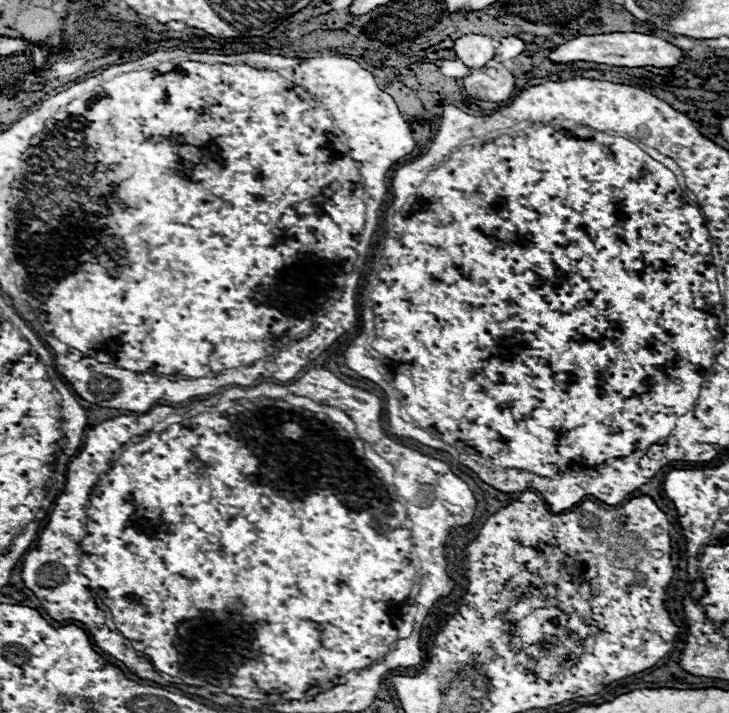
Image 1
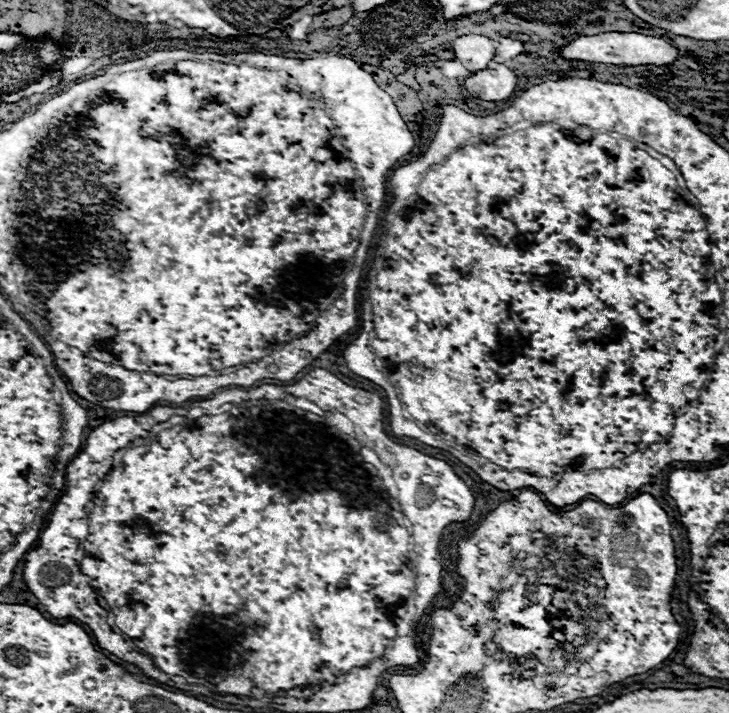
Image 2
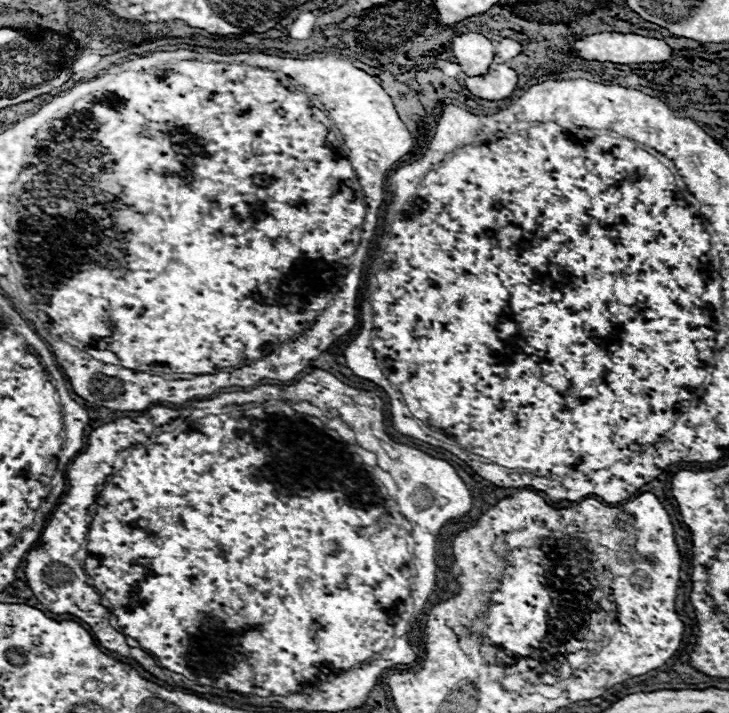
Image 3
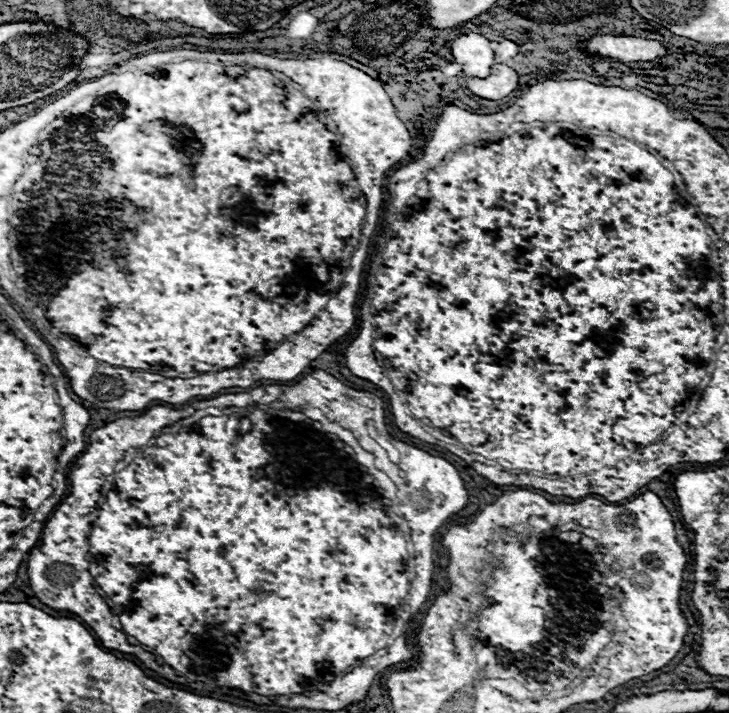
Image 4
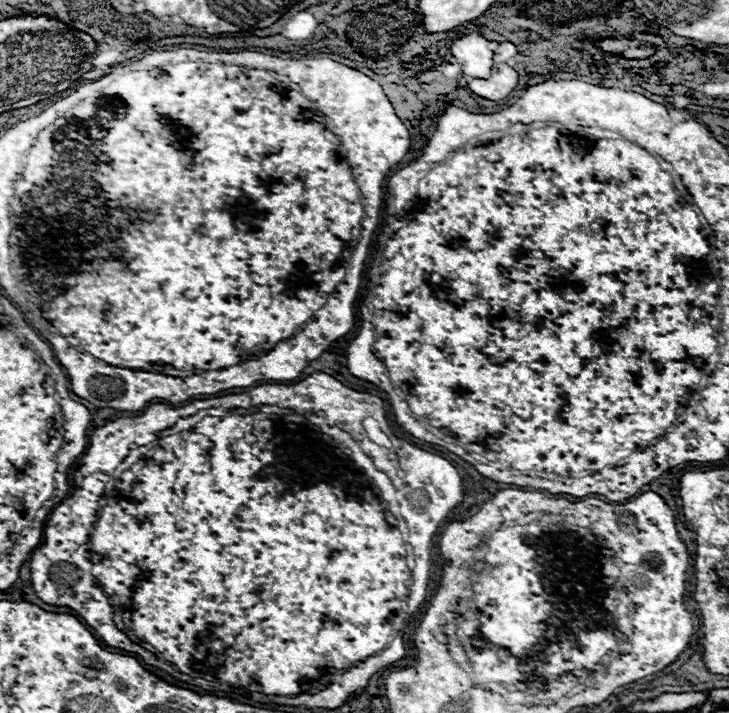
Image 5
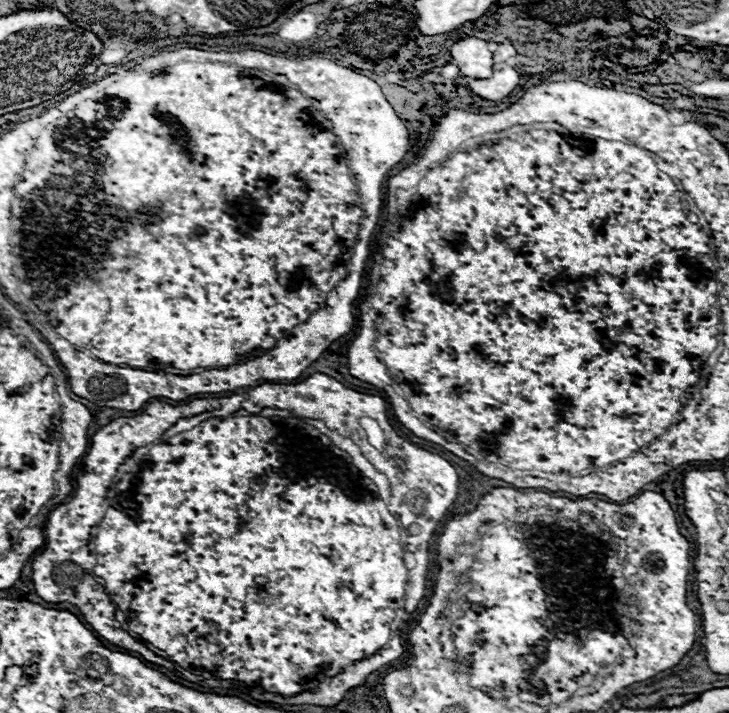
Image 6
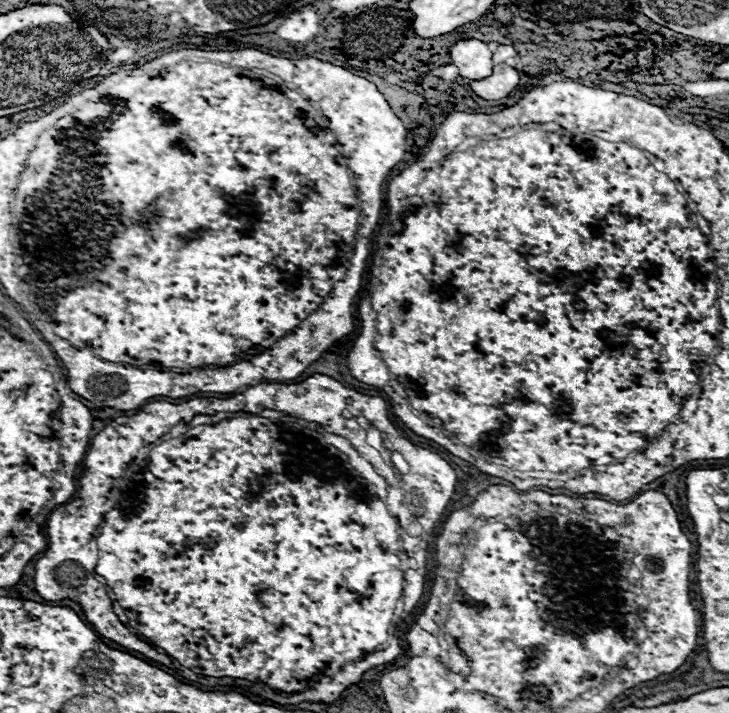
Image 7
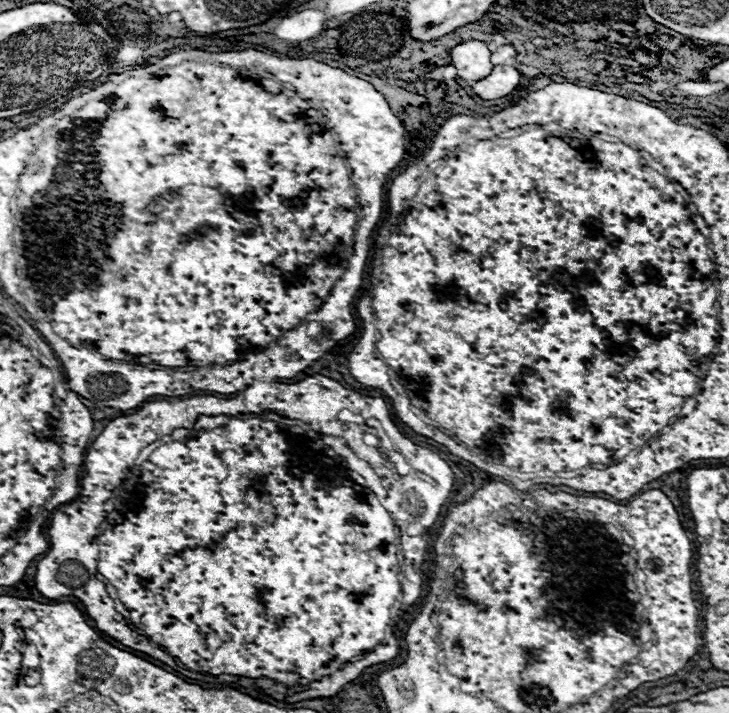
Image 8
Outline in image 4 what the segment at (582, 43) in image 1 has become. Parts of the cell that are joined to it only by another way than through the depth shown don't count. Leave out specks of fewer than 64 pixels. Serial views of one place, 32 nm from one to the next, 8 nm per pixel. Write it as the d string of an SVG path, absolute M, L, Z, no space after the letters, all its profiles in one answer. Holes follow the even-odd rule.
M592 36L586 42L588 52L598 52L602 58L616 58L622 62L654 60L664 52L664 46L654 40L642 40L636 36Z

